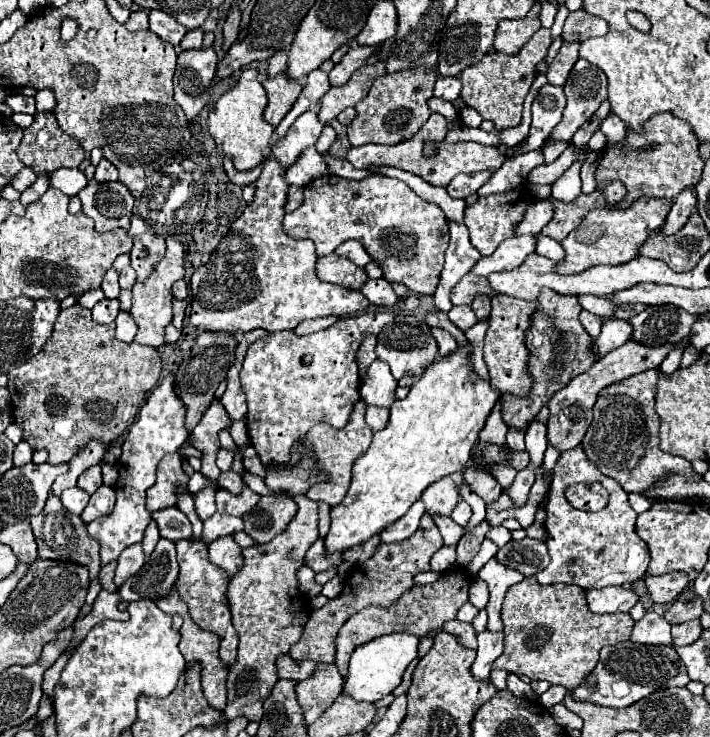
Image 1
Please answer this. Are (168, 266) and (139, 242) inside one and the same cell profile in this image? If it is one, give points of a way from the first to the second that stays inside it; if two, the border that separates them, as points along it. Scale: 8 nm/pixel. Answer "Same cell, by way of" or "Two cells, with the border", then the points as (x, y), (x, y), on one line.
Two cells, with the border (136, 282), (146, 283), (147, 279), (149, 278), (149, 275), (153, 274), (153, 269), (155, 269), (157, 263), (163, 257), (165, 257), (166, 238)

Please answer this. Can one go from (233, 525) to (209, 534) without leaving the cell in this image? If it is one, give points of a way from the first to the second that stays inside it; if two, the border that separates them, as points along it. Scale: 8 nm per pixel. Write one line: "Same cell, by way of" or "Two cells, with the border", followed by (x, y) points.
Same cell, by way of (219, 526)

